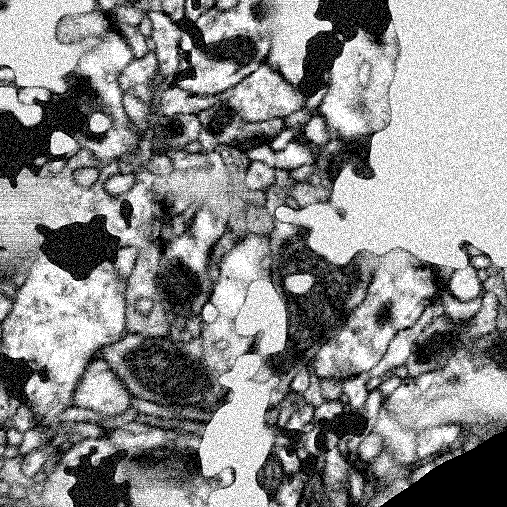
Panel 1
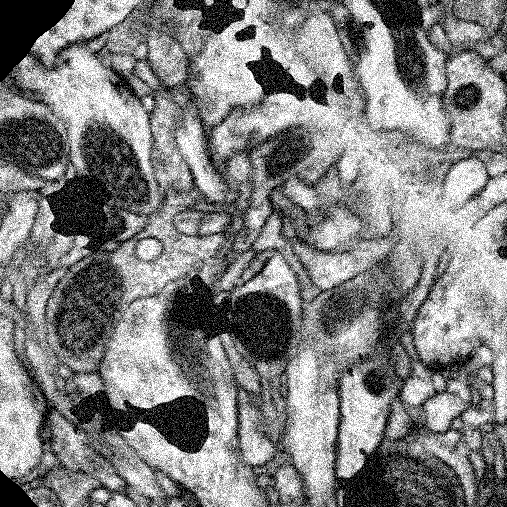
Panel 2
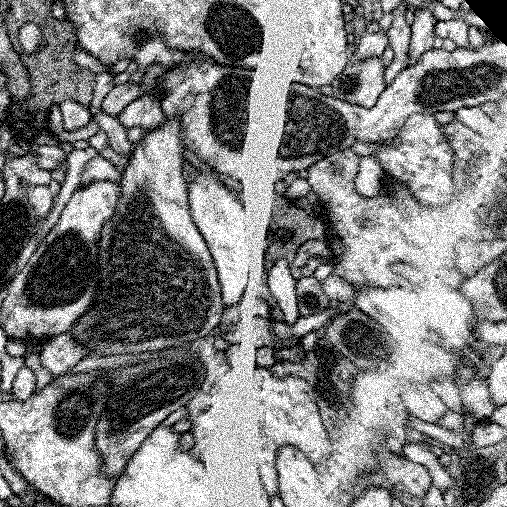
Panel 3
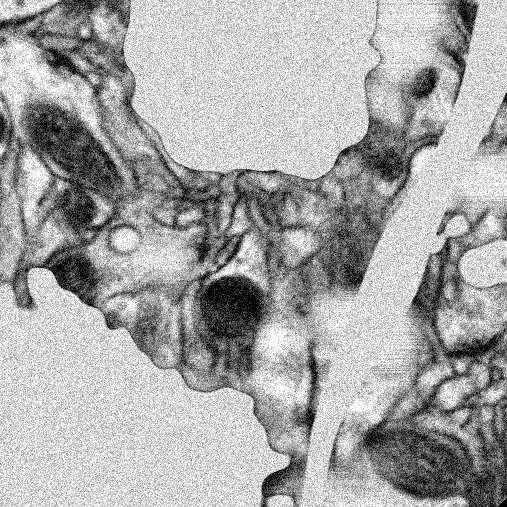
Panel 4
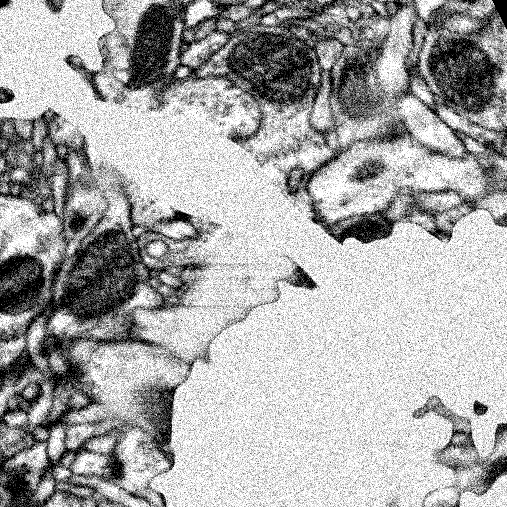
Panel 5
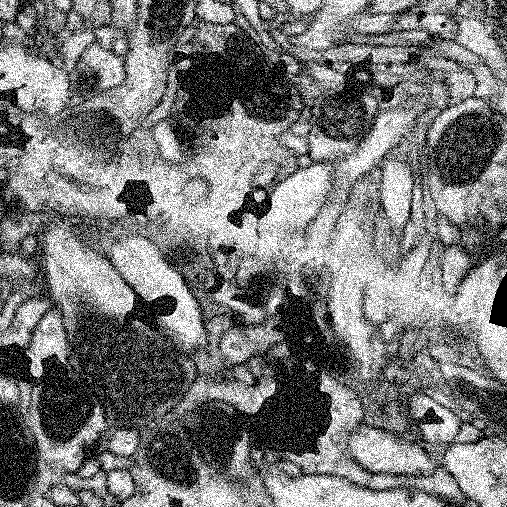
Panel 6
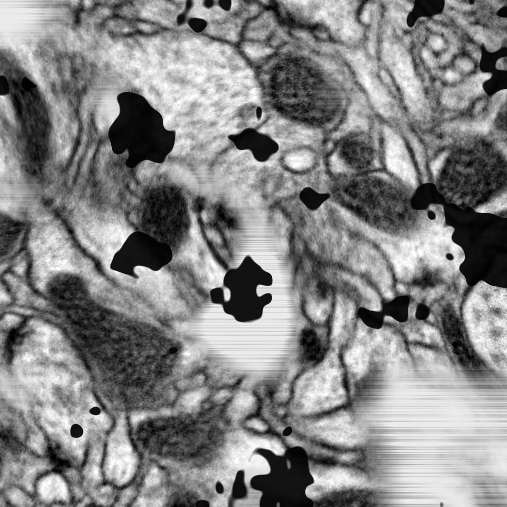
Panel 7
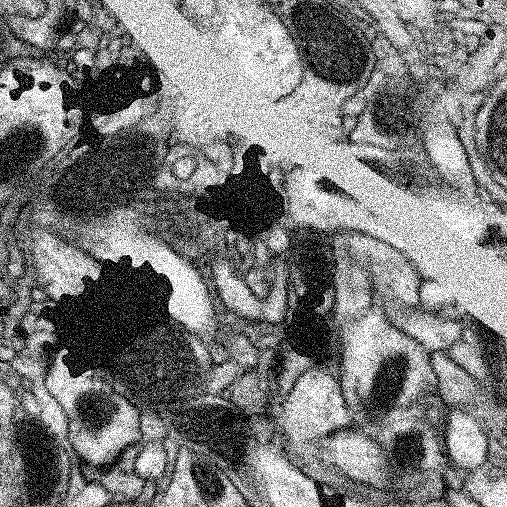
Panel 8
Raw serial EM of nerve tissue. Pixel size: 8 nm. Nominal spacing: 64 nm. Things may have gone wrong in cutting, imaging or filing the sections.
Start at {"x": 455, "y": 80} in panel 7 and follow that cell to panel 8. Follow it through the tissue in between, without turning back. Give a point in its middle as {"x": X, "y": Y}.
{"x": 472, "y": 26}

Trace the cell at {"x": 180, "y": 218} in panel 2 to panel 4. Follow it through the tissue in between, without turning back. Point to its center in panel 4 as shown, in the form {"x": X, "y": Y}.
{"x": 165, "y": 214}

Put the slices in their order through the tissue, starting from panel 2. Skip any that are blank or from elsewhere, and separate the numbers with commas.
2, 4, 7, 1, 8, 5, 3, 6

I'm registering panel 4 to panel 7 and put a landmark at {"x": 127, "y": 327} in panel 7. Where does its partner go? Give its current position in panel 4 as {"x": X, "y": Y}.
{"x": 336, "y": 277}

